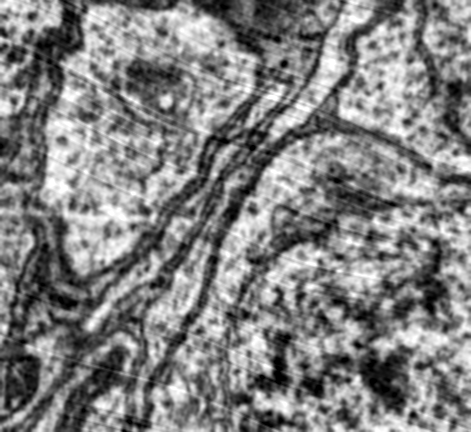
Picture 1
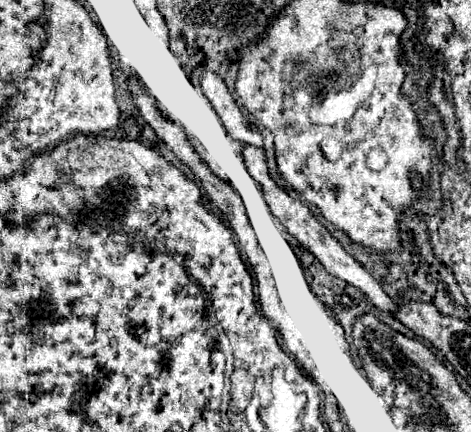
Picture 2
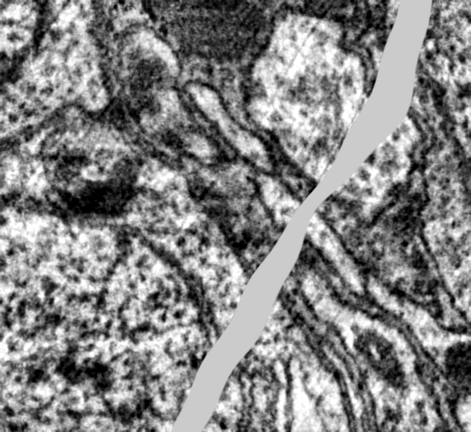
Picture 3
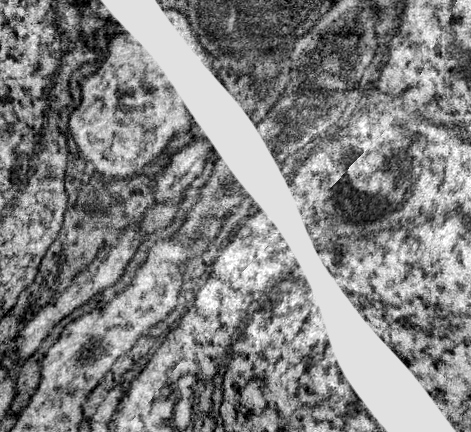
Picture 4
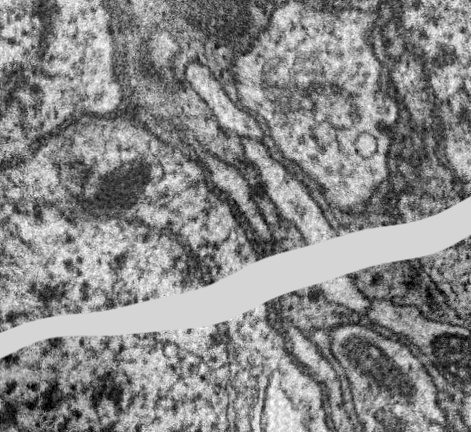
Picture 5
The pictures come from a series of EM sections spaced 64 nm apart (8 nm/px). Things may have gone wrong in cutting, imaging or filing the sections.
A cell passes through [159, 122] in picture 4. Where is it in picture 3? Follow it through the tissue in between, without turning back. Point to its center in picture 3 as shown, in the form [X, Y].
[312, 96]

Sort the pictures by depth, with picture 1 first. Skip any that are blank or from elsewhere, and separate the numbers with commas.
1, 2, 5, 3, 4

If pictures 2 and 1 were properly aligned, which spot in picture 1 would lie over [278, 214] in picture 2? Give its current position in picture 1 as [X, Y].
[196, 215]

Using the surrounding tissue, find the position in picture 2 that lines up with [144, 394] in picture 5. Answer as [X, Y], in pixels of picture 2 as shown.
[129, 390]

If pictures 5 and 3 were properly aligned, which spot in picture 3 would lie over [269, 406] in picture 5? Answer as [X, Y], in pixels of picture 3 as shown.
[293, 399]

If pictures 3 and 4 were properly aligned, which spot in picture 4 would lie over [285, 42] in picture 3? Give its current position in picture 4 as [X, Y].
[188, 32]

